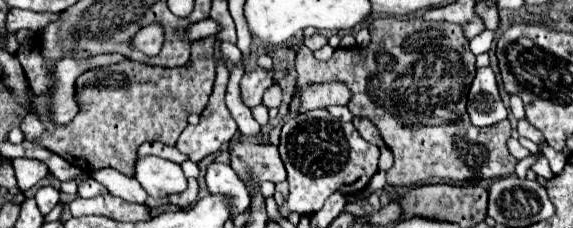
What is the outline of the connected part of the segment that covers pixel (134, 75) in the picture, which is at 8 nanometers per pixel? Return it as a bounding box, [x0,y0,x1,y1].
[21,36,215,176]

